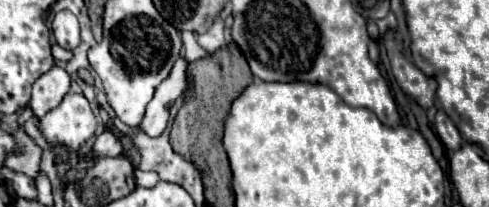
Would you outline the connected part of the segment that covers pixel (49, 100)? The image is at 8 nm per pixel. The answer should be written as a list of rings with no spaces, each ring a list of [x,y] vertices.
[[[54,65],[34,83],[30,99],[34,115],[44,117],[50,109],[56,109],[68,91],[70,91],[70,75],[62,67]]]

